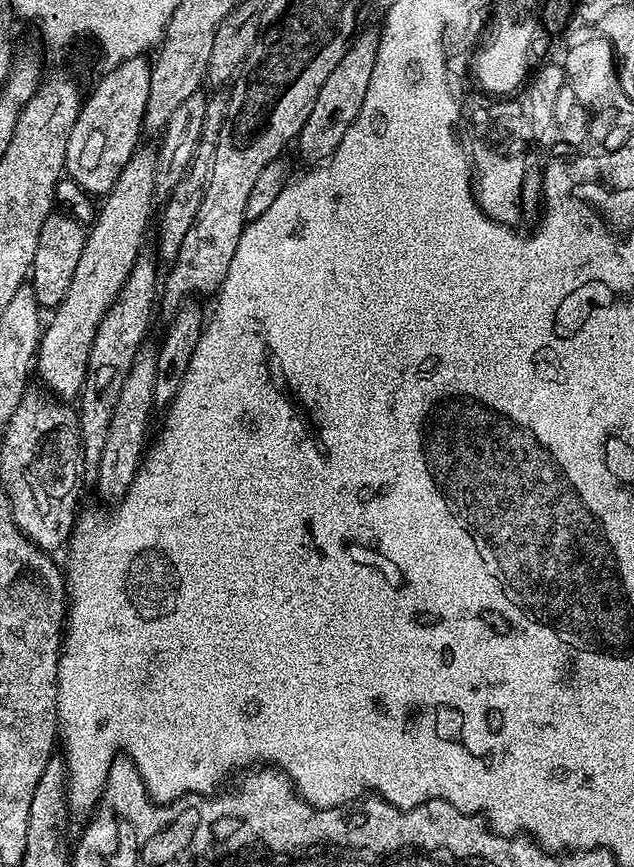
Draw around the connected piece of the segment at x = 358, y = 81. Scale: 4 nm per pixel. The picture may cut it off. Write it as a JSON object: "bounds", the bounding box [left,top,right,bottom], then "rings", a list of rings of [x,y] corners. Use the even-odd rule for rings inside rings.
{"bounds":[294,27,380,162],"rings":[[[361,27],[353,36],[346,54],[342,54],[342,59],[338,66],[334,66],[330,78],[326,78],[322,90],[318,90],[318,98],[310,110],[310,118],[306,118],[294,141],[294,148],[300,151],[302,159],[323,162],[332,157],[334,150],[338,150],[338,142],[342,142],[346,130],[354,126],[354,118],[358,118],[358,110],[362,110],[362,102],[366,102],[366,90],[370,90],[370,77],[374,75],[379,45],[380,34],[375,27]]]}

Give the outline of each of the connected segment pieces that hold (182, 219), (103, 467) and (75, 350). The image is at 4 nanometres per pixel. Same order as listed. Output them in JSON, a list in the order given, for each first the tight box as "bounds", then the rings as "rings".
[{"bounds":[158,90,229,262],"rings":[[[224,90],[217,92],[220,93],[214,98],[212,96],[207,101],[208,109],[206,110],[205,125],[202,126],[202,134],[197,149],[194,150],[193,157],[189,165],[186,166],[185,173],[182,174],[178,184],[174,186],[171,195],[163,201],[164,214],[161,218],[159,215],[158,218],[158,224],[160,220],[160,252],[158,251],[158,256],[161,261],[171,262],[176,259],[178,250],[182,246],[182,238],[186,238],[190,226],[194,226],[194,218],[198,218],[198,206],[202,206],[202,194],[206,194],[208,175],[214,162],[214,150],[218,146],[220,131],[228,113],[229,93]]]},{"bounds":[94,346,158,506],"rings":[[[145,346],[138,350],[138,354],[134,354],[134,366],[130,366],[130,374],[122,386],[122,395],[118,397],[118,406],[114,406],[114,418],[110,420],[106,446],[102,448],[102,458],[94,481],[94,487],[108,506],[116,506],[124,501],[138,474],[140,461],[144,458],[144,435],[148,432],[148,419],[154,411],[154,374],[158,370],[156,353],[155,347]]]},{"bounds":[35,146,157,402],"rings":[[[147,146],[137,148],[135,154],[126,162],[122,174],[118,174],[118,182],[103,197],[101,206],[95,213],[94,223],[87,229],[84,238],[82,258],[78,258],[78,267],[74,269],[74,278],[70,278],[70,290],[66,290],[66,298],[51,313],[52,321],[47,321],[40,337],[40,348],[36,351],[35,375],[53,392],[53,397],[68,402],[79,397],[84,389],[84,379],[88,373],[88,359],[94,342],[94,334],[102,322],[108,308],[118,298],[134,262],[142,254],[140,248],[144,244],[144,235],[148,232],[148,223],[153,223],[152,199],[157,199],[155,190],[155,168],[157,153]]]}]

